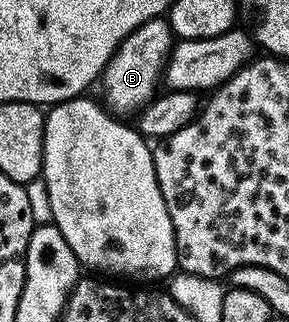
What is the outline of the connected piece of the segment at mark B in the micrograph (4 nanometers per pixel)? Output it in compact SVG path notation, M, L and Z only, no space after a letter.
M165 18L148 20L143 22L138 28L118 44L117 49L113 52L112 58L109 60L109 65L105 67L103 73L103 84L105 80L105 100L114 113L125 114L121 112L131 112L137 114L145 107L149 101L153 100L158 95L158 86L162 83L162 72L165 70L165 64L168 62L169 54L173 49L175 37L172 28L169 27L169 21Z

